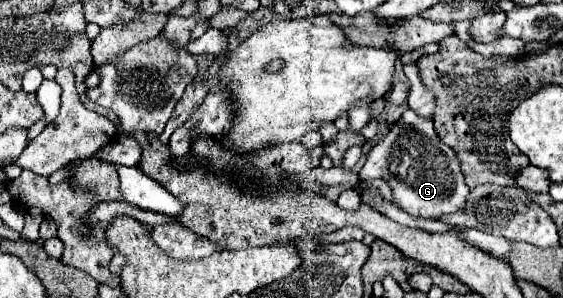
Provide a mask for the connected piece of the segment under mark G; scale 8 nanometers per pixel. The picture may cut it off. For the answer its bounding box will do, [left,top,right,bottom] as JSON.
[359,110,469,218]

